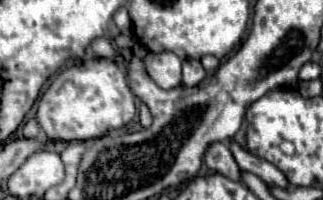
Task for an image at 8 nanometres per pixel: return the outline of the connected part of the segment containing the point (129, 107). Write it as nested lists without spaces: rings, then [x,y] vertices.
[[[102,57],[84,61],[78,67],[62,71],[46,89],[38,103],[36,119],[52,141],[98,139],[108,131],[120,129],[136,115],[134,93],[128,87],[126,71]]]

